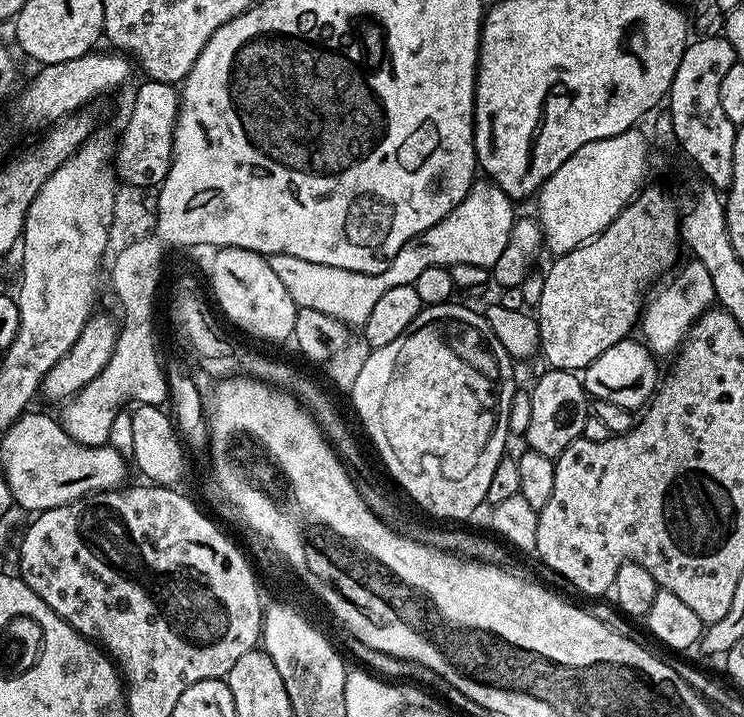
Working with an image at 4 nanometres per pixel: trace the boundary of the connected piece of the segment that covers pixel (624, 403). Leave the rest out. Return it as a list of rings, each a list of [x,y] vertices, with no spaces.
[[[629,338],[610,346],[594,362],[583,369],[584,390],[593,401],[601,400],[604,404],[613,404],[616,408],[643,409],[651,401],[657,387],[656,360],[652,357],[653,349],[636,338]]]

